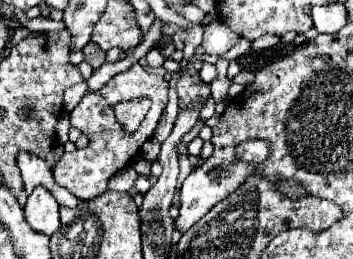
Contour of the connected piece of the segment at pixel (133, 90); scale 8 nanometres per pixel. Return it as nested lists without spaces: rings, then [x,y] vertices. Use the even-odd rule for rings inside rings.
[[[132,67],[124,73],[118,73],[102,89],[88,91],[82,97],[82,101],[70,111],[70,123],[72,123],[72,127],[76,127],[84,135],[88,135],[90,143],[88,143],[88,147],[84,147],[80,151],[62,155],[62,159],[56,163],[56,167],[52,171],[56,183],[66,187],[70,193],[74,193],[82,201],[94,199],[100,193],[104,193],[108,189],[108,179],[116,171],[130,165],[132,159],[136,159],[140,155],[144,141],[148,141],[154,135],[154,129],[158,125],[160,115],[164,113],[166,103],[168,103],[168,81],[160,73],[150,73],[142,67],[140,69]],[[136,97],[148,97],[152,101],[152,105],[150,105],[150,111],[148,111],[146,119],[142,121],[142,125],[134,133],[128,133],[118,125],[112,107],[116,103],[130,101]]]

